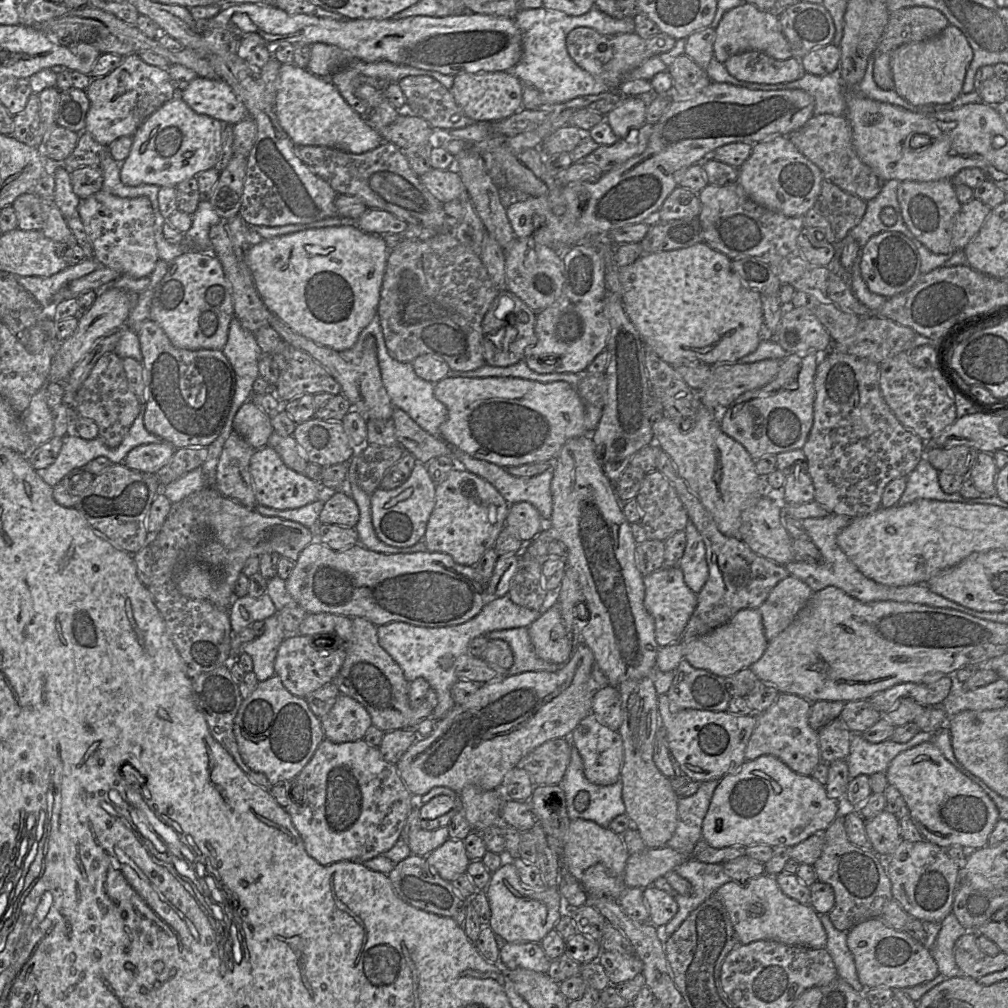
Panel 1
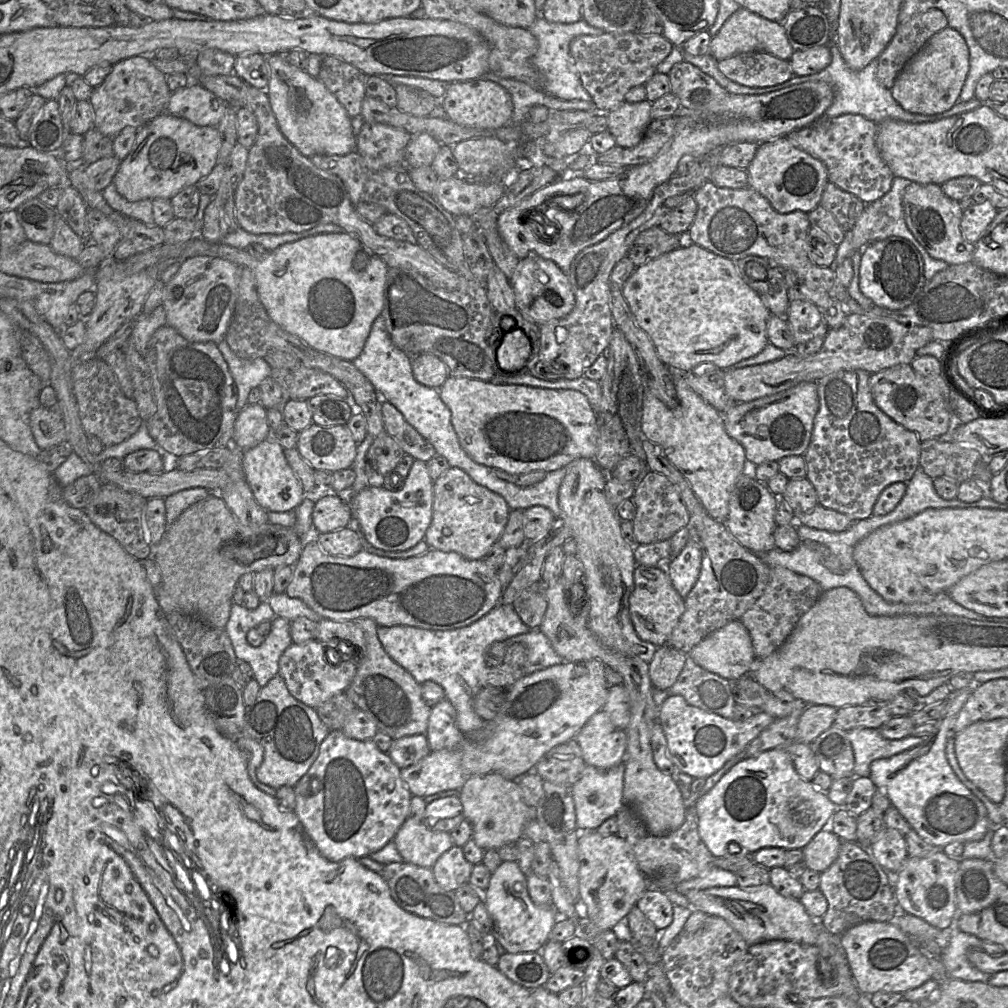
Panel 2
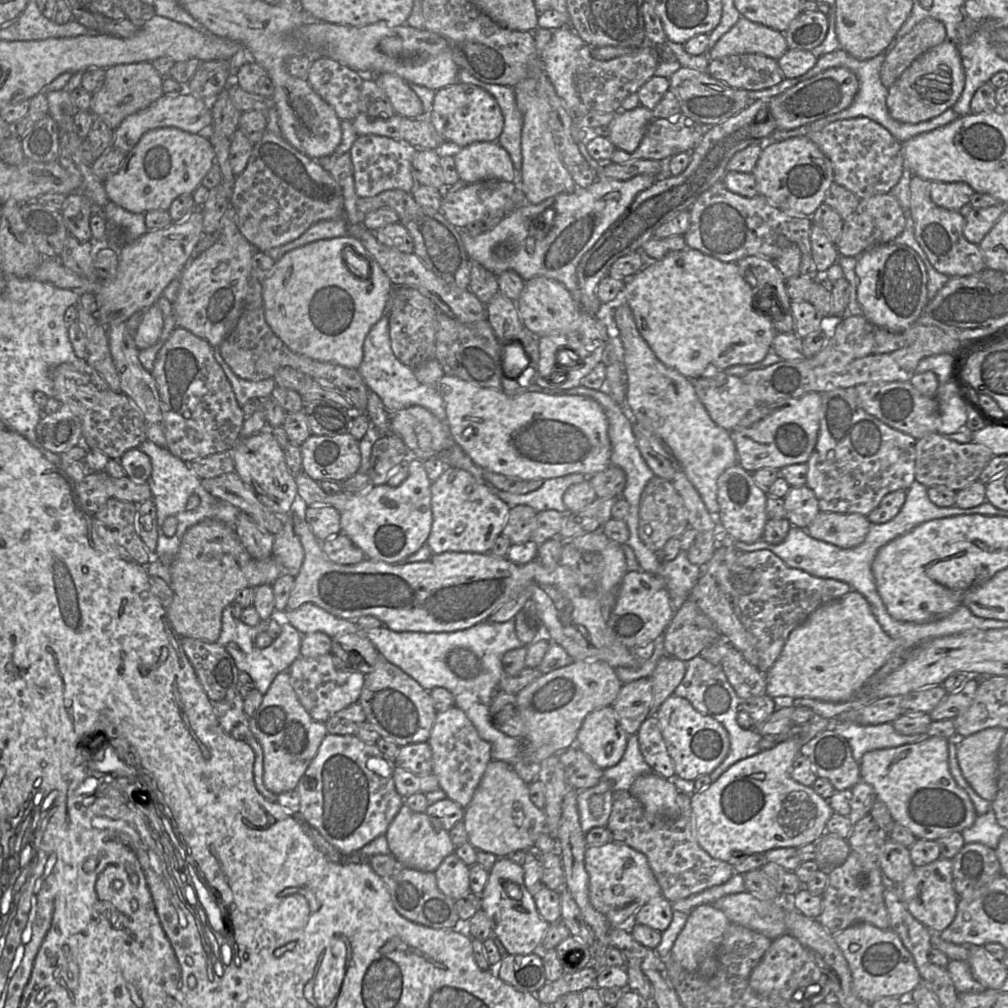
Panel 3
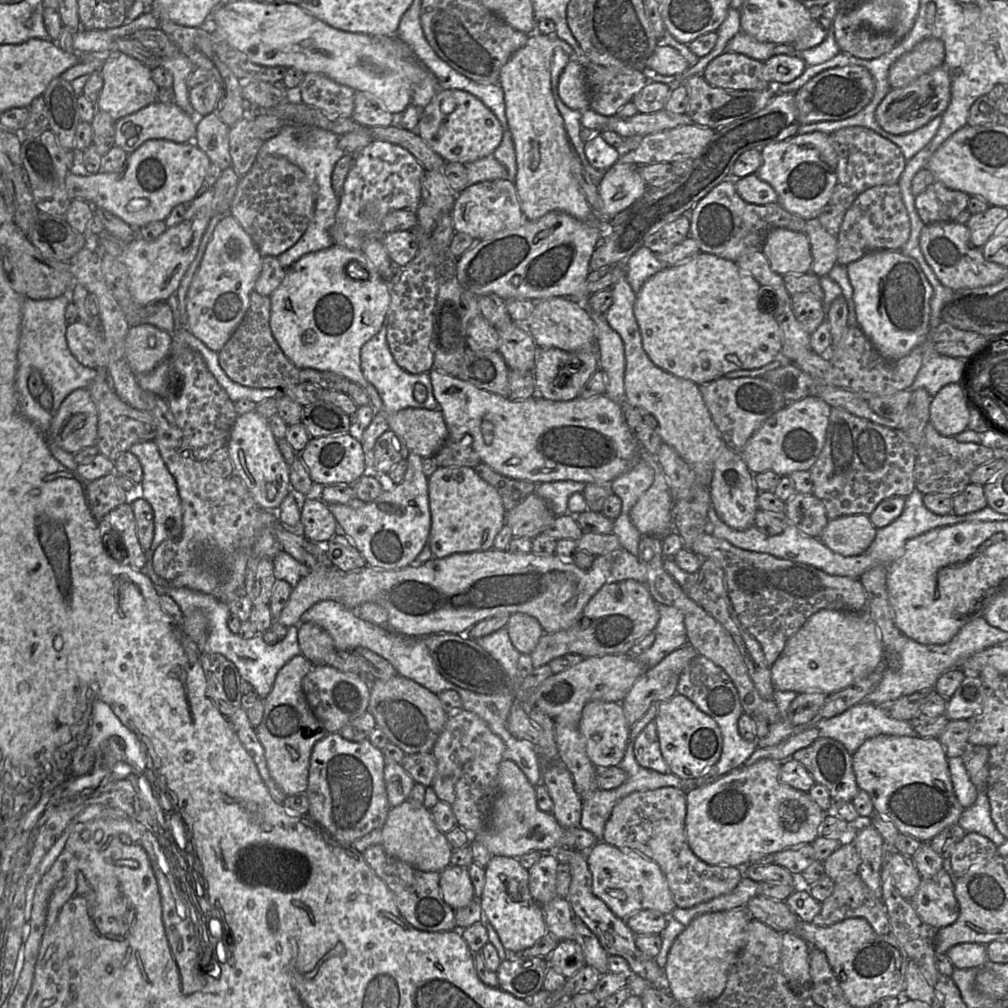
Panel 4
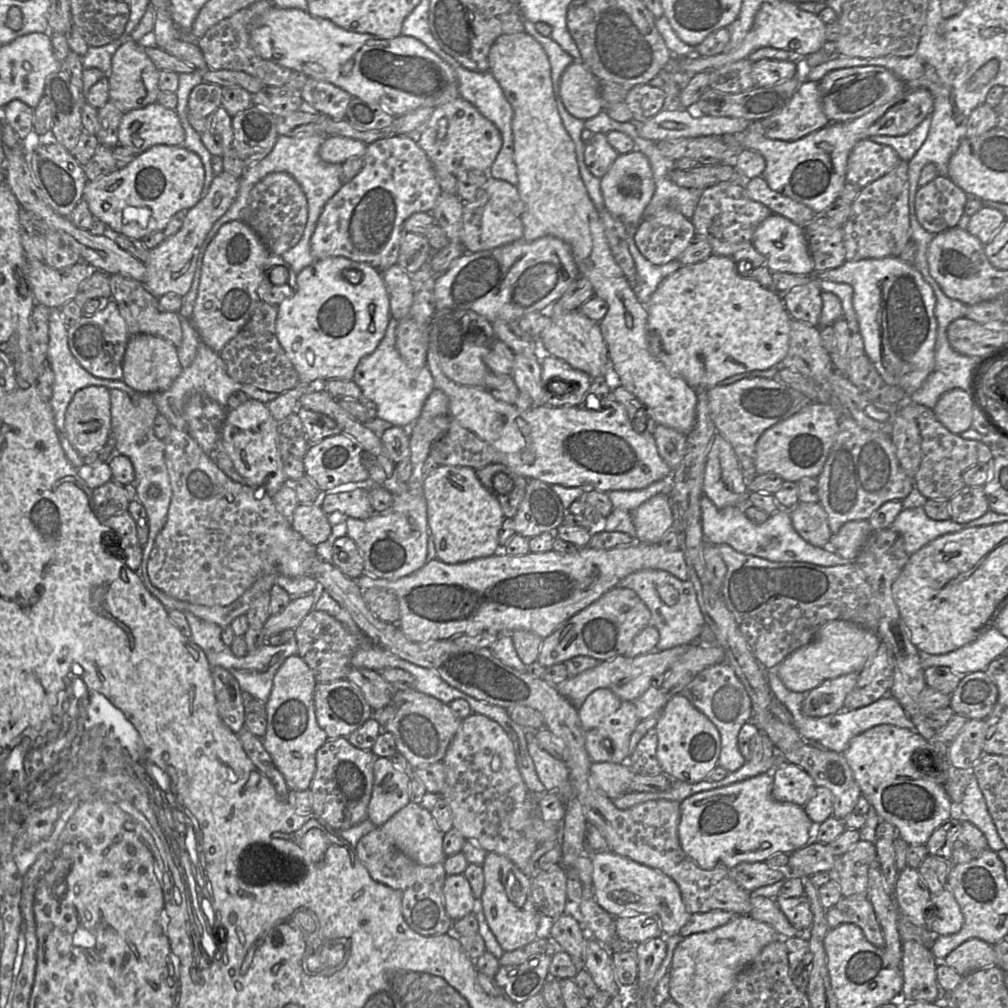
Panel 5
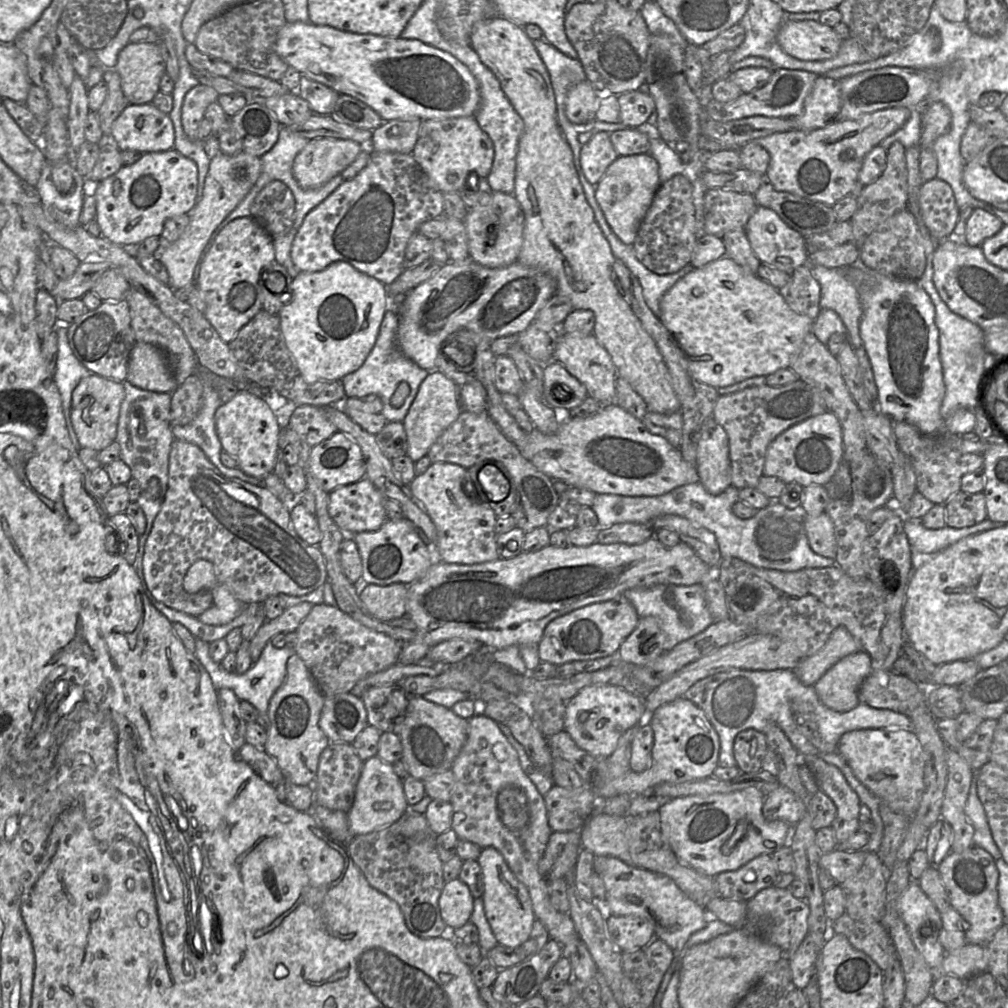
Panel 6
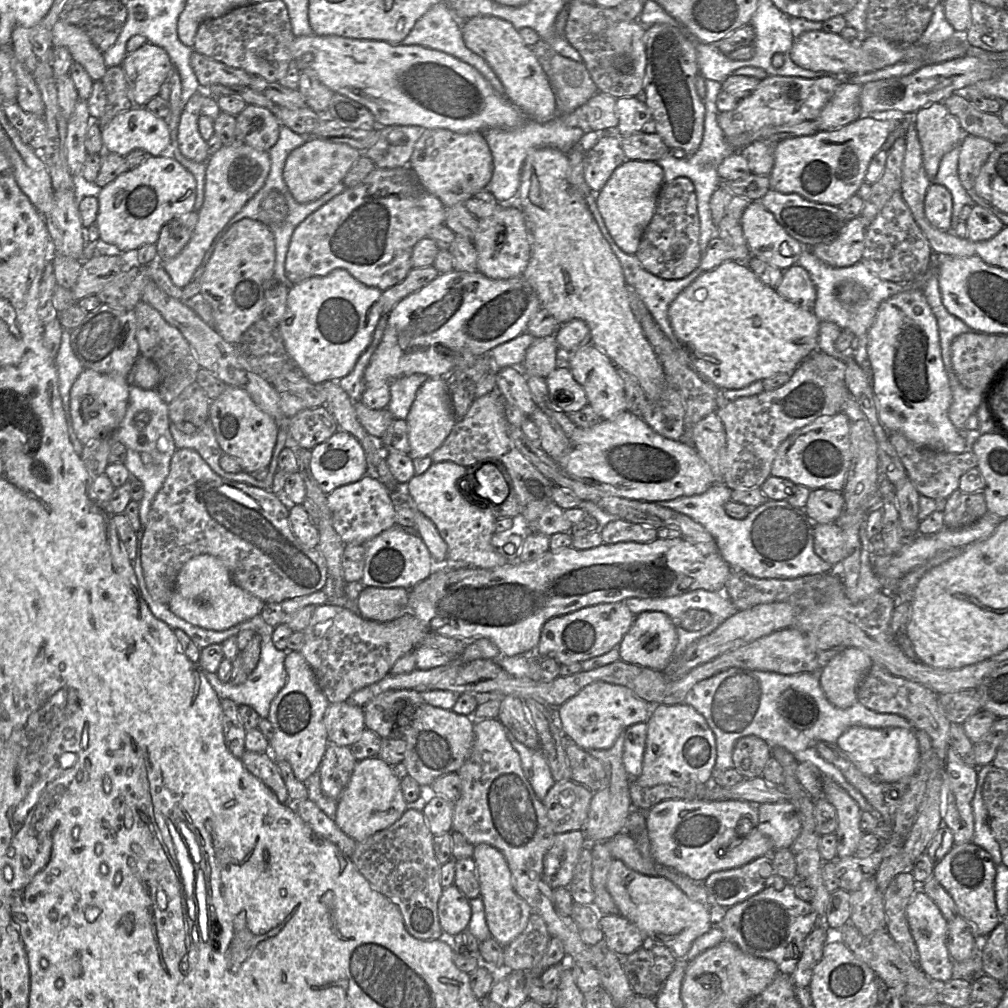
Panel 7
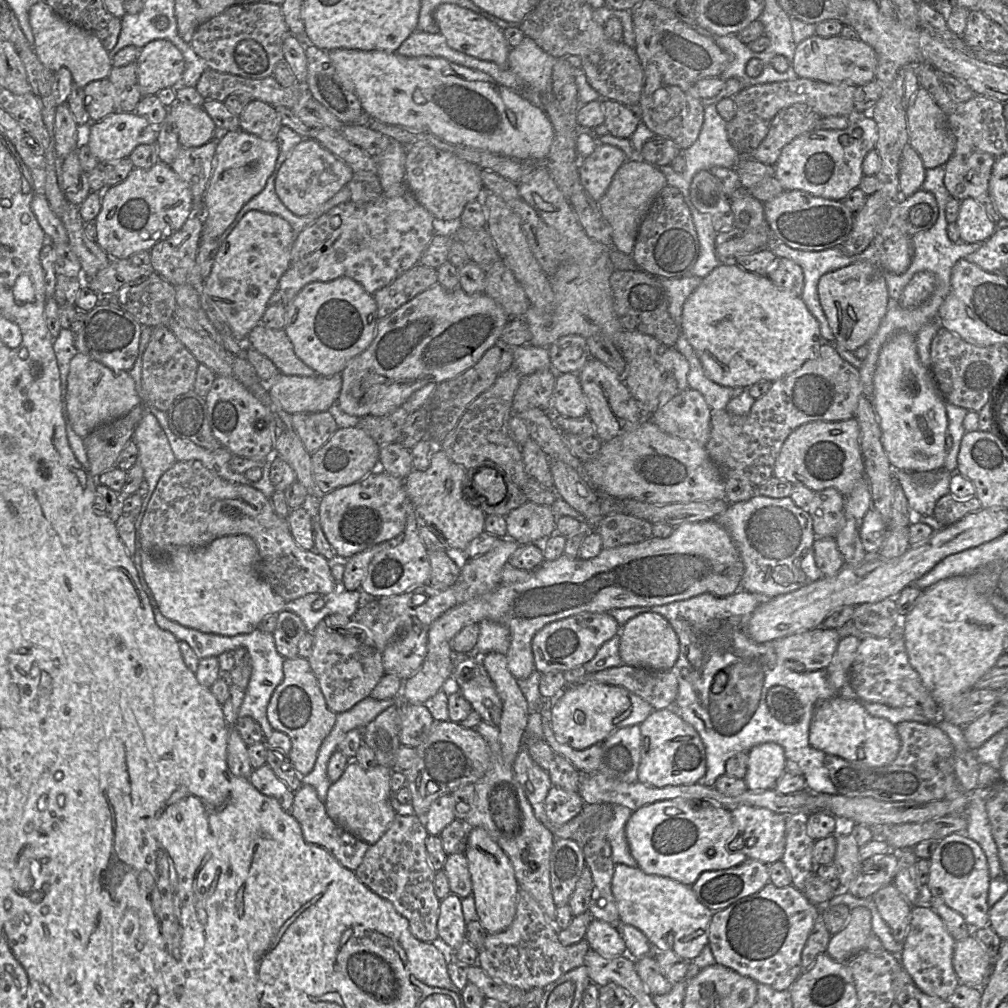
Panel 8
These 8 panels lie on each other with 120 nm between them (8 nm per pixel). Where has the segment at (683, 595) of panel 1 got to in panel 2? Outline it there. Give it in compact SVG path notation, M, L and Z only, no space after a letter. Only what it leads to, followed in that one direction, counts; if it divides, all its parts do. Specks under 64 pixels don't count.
M636 566L634 570L634 589L629 597L629 612L634 629L640 639L650 642L656 647L666 645L684 609L684 599L673 587L664 566Z

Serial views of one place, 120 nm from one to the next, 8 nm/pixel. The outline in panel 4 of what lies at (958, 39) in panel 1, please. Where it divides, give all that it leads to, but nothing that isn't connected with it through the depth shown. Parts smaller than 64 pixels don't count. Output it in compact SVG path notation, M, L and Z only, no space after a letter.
M944 66L919 76L908 85L901 88L891 88L875 111L877 123L885 131L894 135L913 132L938 115L948 107L951 99L951 78Z

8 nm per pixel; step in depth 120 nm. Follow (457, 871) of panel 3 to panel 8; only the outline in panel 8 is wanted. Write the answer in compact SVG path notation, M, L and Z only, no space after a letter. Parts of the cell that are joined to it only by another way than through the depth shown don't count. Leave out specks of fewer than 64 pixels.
M449 893L440 901L437 921L438 937L454 950L465 940L466 922L462 912L462 898Z

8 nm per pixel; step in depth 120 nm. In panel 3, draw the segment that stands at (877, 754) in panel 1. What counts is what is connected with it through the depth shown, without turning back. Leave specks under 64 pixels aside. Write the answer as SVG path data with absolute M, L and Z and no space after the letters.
M845 721L835 723L834 730L847 740L852 756L858 764L860 764L863 755L869 751L918 743L929 738L926 733L900 734L892 723L860 725Z

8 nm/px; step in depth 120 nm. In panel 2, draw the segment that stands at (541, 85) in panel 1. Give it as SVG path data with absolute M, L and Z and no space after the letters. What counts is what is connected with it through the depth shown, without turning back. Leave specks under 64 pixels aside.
M541 15L528 28L538 41L538 49L533 57L533 64L543 79L543 90L561 100L582 100L591 102L590 94L584 89L574 59L570 54L570 42L581 35L600 36L602 29L589 25L585 20L564 24L548 22Z

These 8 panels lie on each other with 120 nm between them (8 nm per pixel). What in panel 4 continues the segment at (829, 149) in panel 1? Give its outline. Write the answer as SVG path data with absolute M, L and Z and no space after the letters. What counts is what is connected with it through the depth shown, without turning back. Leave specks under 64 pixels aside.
M862 126L842 128L830 137L837 154L838 183L848 186L857 194L874 186L898 183L907 161L896 144Z

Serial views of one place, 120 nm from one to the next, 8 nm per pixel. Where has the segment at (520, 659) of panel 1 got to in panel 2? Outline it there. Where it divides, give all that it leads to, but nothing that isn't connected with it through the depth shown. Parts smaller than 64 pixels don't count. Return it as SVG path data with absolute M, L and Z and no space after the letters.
M530 629L525 634L506 639L505 643L508 646L515 643L525 646L527 657L521 668L525 675L564 662L563 659L554 651L549 639L539 629Z

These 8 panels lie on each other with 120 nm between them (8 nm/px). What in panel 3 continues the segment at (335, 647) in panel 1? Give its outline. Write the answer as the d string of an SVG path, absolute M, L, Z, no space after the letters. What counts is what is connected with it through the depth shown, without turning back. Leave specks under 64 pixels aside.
M330 653L316 658L299 656L286 671L302 706L314 720L322 723L338 711L358 702L365 680L365 674L360 671L337 668Z

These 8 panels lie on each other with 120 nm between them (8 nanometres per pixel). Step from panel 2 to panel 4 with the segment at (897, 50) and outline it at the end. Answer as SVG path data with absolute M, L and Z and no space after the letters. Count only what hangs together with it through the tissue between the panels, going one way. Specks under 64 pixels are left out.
M934 37L925 38L890 66L888 73L890 87L894 89L908 85L919 76L941 66L944 57L943 41Z

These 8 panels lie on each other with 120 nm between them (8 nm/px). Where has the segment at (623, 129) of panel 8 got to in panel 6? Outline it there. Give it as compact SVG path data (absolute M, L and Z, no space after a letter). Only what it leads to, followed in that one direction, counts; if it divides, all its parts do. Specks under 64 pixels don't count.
M635 90L620 94L617 99L620 123L628 128L637 128L655 111L655 102L649 93Z

